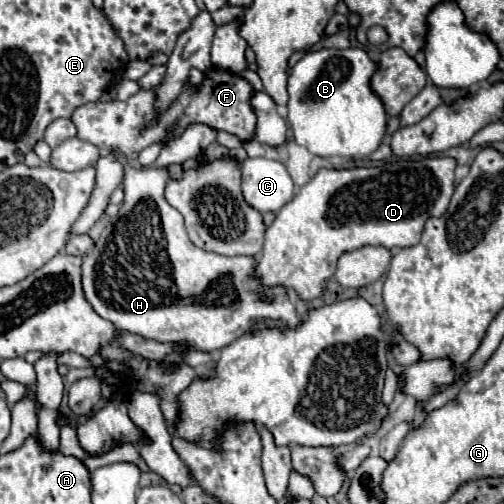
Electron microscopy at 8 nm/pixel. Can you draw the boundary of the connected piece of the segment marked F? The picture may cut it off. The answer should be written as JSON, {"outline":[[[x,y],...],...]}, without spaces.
{"outline":[[[211,67],[205,71],[203,83],[199,87],[187,81],[179,97],[163,111],[155,109],[157,87],[153,87],[153,89],[141,89],[127,101],[115,99],[107,103],[95,101],[91,105],[83,105],[73,113],[71,121],[77,127],[79,139],[89,141],[103,151],[117,147],[125,159],[135,161],[139,151],[143,151],[145,147],[153,143],[167,143],[169,133],[173,133],[173,137],[179,137],[193,123],[203,123],[215,131],[227,131],[231,135],[237,135],[241,141],[251,141],[257,127],[257,115],[251,107],[251,97],[253,97],[253,85],[247,79],[227,69]]]}

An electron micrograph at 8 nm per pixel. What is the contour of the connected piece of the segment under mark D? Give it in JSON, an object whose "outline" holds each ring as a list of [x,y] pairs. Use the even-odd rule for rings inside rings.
{"outline":[[[423,157],[423,159],[401,159],[399,163],[385,163],[379,167],[363,169],[321,169],[307,185],[299,187],[295,197],[277,213],[275,221],[265,231],[263,257],[257,259],[251,275],[257,277],[265,287],[295,289],[295,293],[309,301],[325,293],[327,281],[335,275],[337,261],[343,253],[367,247],[383,245],[387,249],[403,249],[419,243],[423,225],[429,217],[441,217],[453,195],[453,171],[457,163],[451,157]]]}

